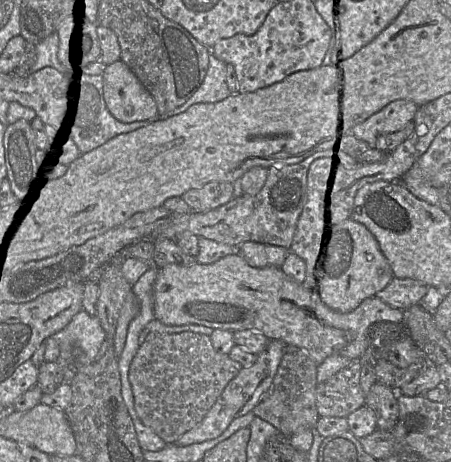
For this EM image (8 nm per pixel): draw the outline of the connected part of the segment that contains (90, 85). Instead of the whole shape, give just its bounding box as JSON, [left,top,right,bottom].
[63,72,147,157]

